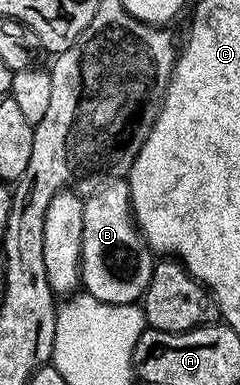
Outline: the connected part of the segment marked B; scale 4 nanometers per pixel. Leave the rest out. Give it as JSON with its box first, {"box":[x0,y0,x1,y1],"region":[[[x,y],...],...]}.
{"box":[81,179,154,303],"region":[[[112,179],[85,199],[81,283],[99,301],[137,303],[153,276],[154,252],[133,222],[133,206],[125,179]]]}

